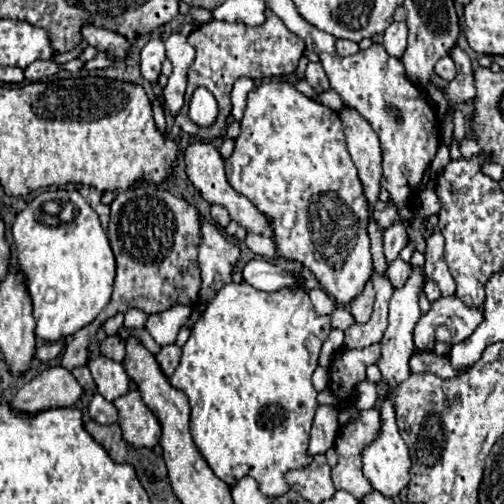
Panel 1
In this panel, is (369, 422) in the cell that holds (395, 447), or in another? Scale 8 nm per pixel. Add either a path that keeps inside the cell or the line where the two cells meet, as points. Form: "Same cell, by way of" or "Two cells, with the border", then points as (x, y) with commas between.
Two cells, with the border (375, 490), (370, 485), (370, 481), (364, 477), (362, 453), (368, 445), (376, 442), (380, 436), (381, 417), (378, 407)

